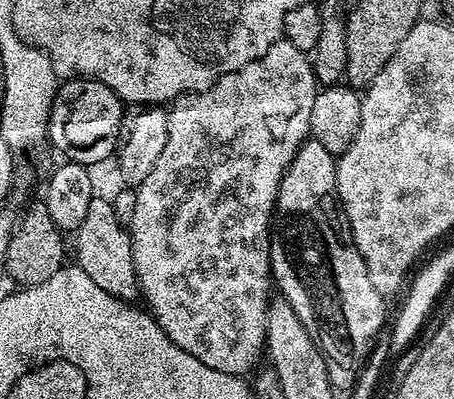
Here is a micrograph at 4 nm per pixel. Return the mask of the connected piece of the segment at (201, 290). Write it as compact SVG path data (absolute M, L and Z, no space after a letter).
M281 39L265 51L253 63L245 63L232 73L226 73L217 83L213 83L204 93L185 93L176 97L170 108L167 109L169 119L169 139L165 139L165 148L157 158L153 171L145 175L145 179L137 187L139 193L135 197L135 206L131 209L129 217L129 232L131 246L133 247L133 263L135 274L139 280L139 291L142 300L147 300L146 308L156 323L165 331L165 335L181 351L193 355L193 359L201 359L205 367L213 367L213 371L225 371L234 377L243 377L265 357L267 344L267 312L273 300L273 278L271 276L271 239L273 236L273 218L275 216L275 200L279 194L281 181L289 163L297 155L297 151L308 140L310 134L310 108L317 92L315 73L311 68L312 58L302 53L293 43Z

